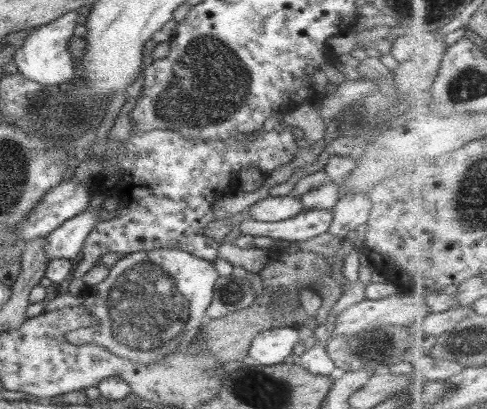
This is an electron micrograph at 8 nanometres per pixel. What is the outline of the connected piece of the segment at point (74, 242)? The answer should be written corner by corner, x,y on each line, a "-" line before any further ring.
85,210
76,217
67,219
59,228
46,236
46,256
50,259
72,260
80,252
84,239
100,221
96,210

